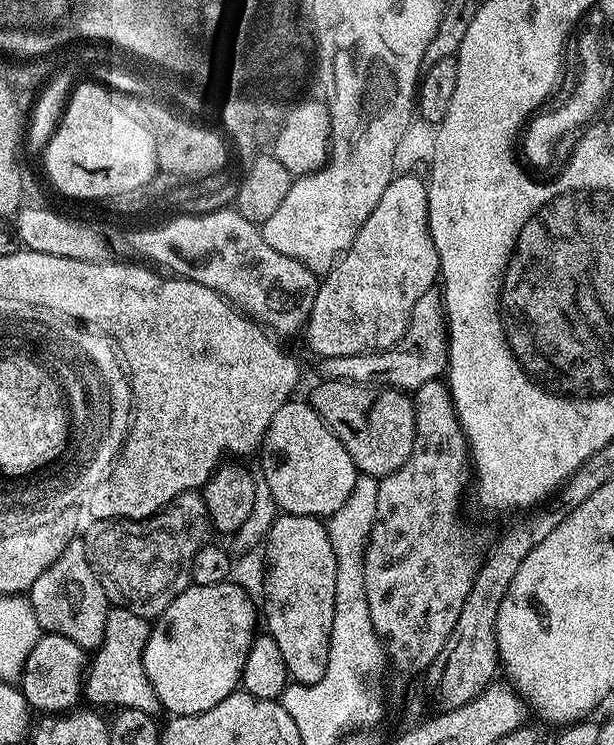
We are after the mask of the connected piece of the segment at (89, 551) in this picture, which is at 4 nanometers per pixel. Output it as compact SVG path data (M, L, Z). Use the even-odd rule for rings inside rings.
M199 491L184 492L181 496L175 496L161 512L154 513L153 516L149 516L146 520L92 520L89 525L88 533L83 533L82 536L84 549L86 550L86 558L88 559L88 565L92 568L92 573L96 575L98 582L102 586L102 590L106 594L109 605L117 608L125 608L126 610L134 610L134 614L149 618L159 616L160 613L166 610L166 606L170 606L170 602L174 602L174 598L178 598L178 594L182 594L184 588L189 587L190 577L188 574L188 566L191 564L194 554L198 554L200 547L206 543L204 531L209 531L210 528L208 511L204 505L204 497Z

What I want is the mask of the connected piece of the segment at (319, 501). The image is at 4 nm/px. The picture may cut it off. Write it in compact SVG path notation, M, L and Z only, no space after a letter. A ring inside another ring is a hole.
M299 398L286 401L278 410L278 414L270 418L270 426L266 430L264 441L260 443L258 459L260 468L264 471L262 483L270 490L272 502L281 513L321 518L333 516L342 506L342 502L350 498L354 482L358 479L357 468L345 446L342 446L342 442L331 432L312 405L303 399L300 401Z

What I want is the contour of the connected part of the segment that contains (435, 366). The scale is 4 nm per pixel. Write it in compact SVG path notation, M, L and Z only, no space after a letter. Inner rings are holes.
M439 287L431 288L414 302L406 334L392 348L382 352L326 356L319 363L320 376L325 380L371 385L377 389L400 389L409 394L426 386L426 382L441 379L448 366L448 319L444 313L443 291Z

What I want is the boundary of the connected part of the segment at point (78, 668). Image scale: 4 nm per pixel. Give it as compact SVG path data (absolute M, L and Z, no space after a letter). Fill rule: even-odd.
M44 632L34 642L34 650L26 658L18 687L24 693L29 709L40 714L71 712L82 700L82 685L86 675L86 652L62 634Z

